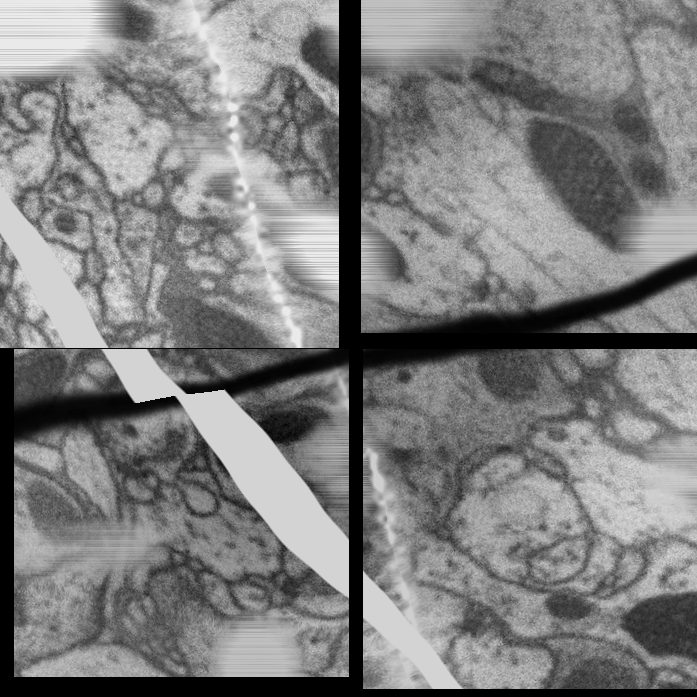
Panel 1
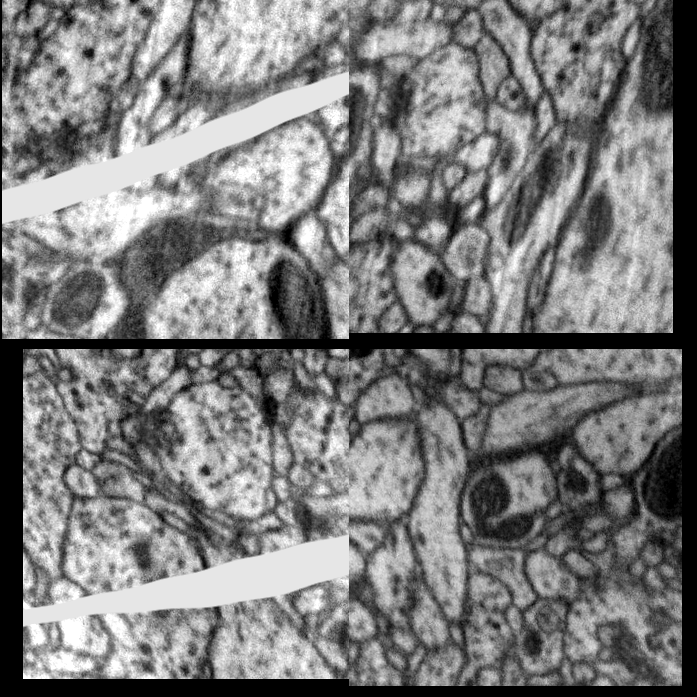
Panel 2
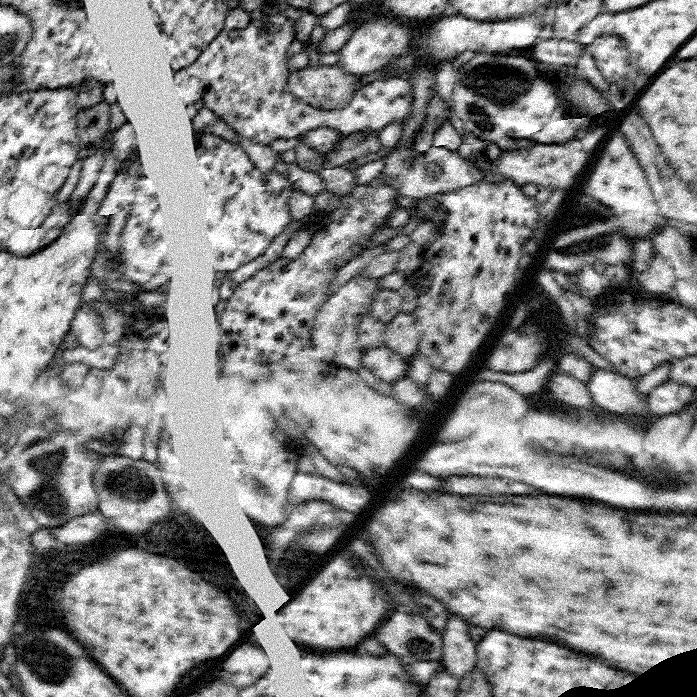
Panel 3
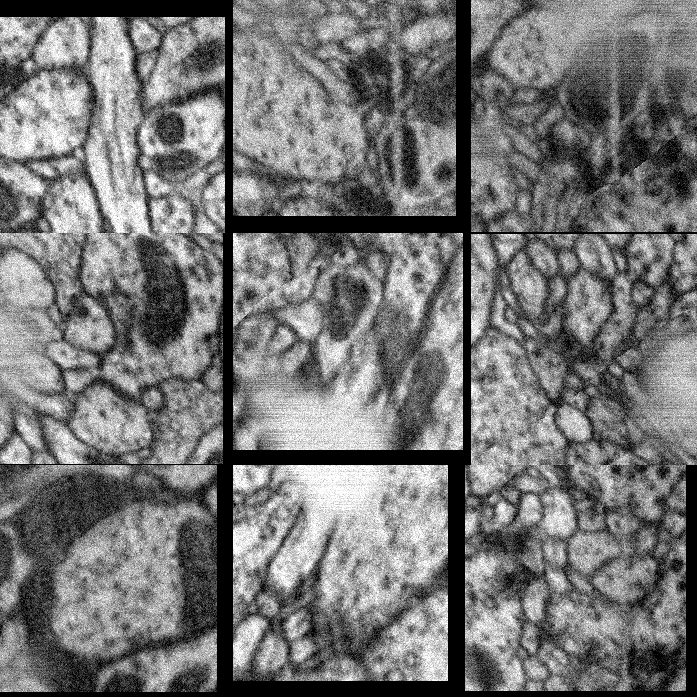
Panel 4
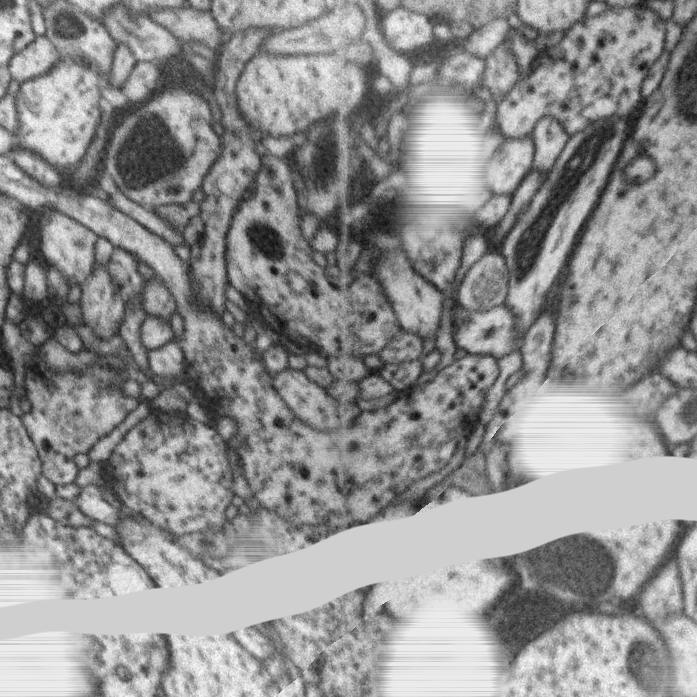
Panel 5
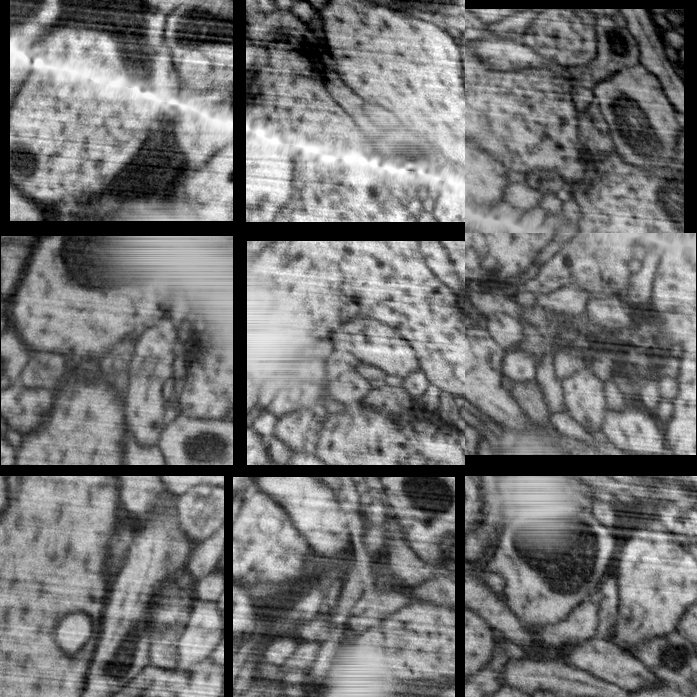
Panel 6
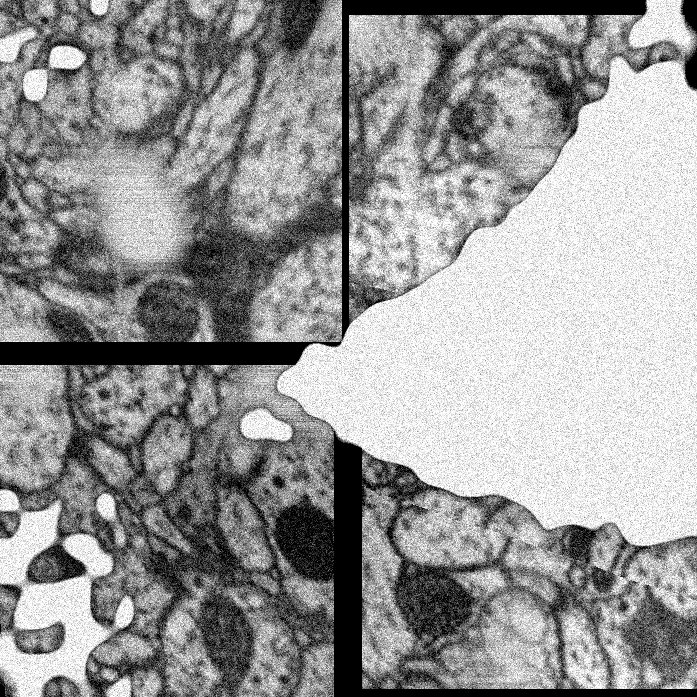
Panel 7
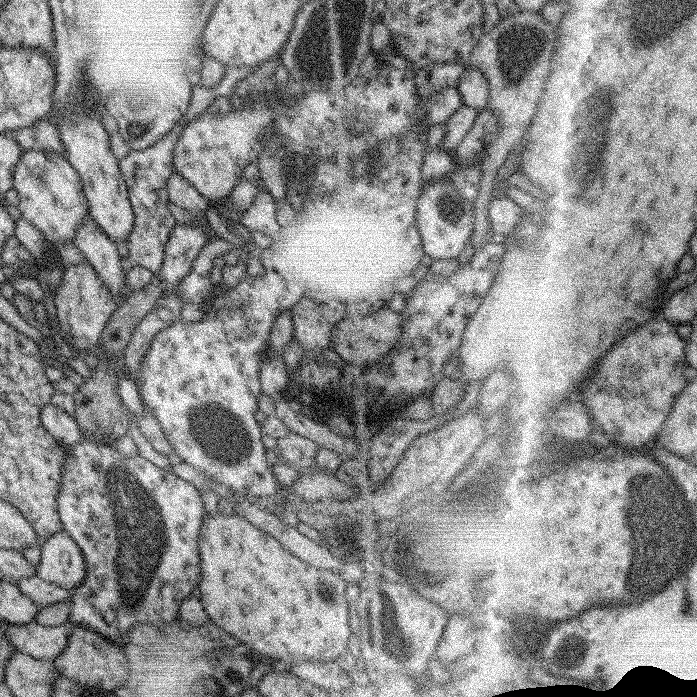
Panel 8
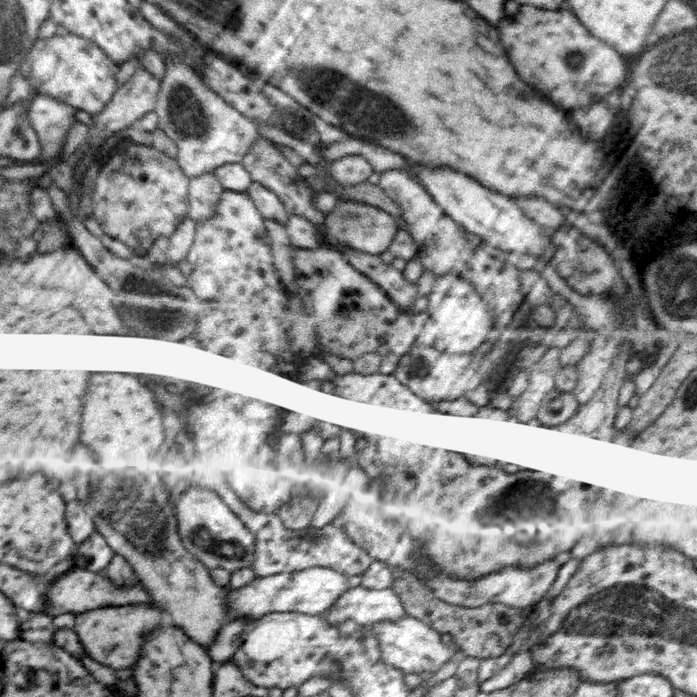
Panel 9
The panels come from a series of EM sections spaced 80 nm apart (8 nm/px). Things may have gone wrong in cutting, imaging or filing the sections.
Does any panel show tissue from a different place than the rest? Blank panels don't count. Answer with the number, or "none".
1

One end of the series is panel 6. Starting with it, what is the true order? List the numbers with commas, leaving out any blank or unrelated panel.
6, 5, 3, 2, 4, 8, 9, 7

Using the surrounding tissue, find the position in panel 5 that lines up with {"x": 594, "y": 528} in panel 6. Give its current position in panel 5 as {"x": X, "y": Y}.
{"x": 116, "y": 166}

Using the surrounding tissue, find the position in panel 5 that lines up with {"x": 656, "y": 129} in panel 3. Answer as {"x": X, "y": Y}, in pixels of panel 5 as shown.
{"x": 256, "y": 31}

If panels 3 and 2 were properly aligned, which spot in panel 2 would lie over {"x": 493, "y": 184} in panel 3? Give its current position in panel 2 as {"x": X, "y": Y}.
{"x": 580, "y": 570}

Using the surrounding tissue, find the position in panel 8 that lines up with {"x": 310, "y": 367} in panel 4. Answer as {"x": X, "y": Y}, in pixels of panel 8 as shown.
{"x": 483, "y": 123}

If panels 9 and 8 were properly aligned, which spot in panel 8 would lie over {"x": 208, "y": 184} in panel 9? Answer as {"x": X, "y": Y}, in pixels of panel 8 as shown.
{"x": 457, "y": 74}

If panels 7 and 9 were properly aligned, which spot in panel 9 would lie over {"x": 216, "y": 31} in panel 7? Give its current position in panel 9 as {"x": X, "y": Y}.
{"x": 418, "y": 223}

